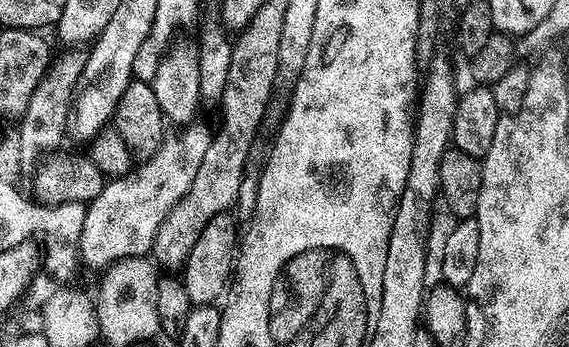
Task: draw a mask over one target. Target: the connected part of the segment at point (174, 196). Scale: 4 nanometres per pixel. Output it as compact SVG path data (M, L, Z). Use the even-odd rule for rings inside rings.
M199 120L181 130L184 131L173 138L172 135L165 137L158 152L143 159L124 177L105 181L102 192L98 192L93 202L87 203L79 246L81 255L92 254L94 261L111 264L120 258L144 256L151 251L162 220L190 188L214 135Z

